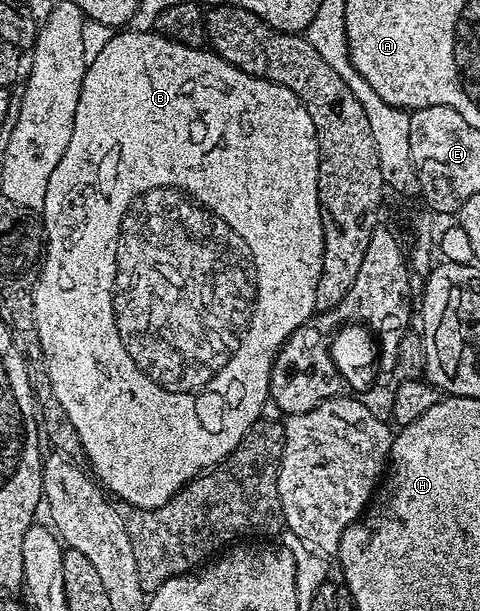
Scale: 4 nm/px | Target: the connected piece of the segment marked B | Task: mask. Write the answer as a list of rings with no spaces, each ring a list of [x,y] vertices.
[[[152,29],[147,31],[121,30],[119,33],[113,34],[112,39],[106,43],[106,49],[97,51],[91,56],[81,85],[81,95],[78,99],[75,127],[72,130],[70,145],[66,145],[66,153],[62,153],[62,161],[58,161],[58,169],[54,169],[54,173],[50,173],[50,185],[46,185],[46,201],[42,212],[42,222],[46,232],[46,254],[44,268],[40,271],[40,280],[37,281],[32,296],[34,297],[36,328],[44,350],[44,360],[48,366],[52,391],[58,397],[62,409],[66,409],[66,413],[70,417],[70,425],[74,425],[74,429],[78,433],[83,454],[85,456],[88,454],[89,464],[87,463],[87,466],[90,468],[91,474],[95,476],[101,488],[109,496],[117,495],[122,502],[128,503],[129,508],[154,509],[166,505],[190,480],[222,462],[243,441],[257,419],[265,414],[264,403],[266,407],[270,399],[268,386],[276,354],[298,328],[303,327],[313,318],[316,311],[318,277],[324,268],[324,213],[320,209],[320,198],[318,197],[319,172],[320,146],[316,140],[314,121],[310,117],[307,105],[288,87],[283,87],[282,84],[269,79],[259,79],[250,73],[242,73],[242,69],[230,65],[211,49],[187,47]]]

